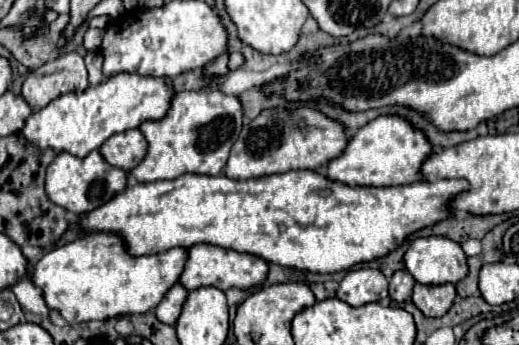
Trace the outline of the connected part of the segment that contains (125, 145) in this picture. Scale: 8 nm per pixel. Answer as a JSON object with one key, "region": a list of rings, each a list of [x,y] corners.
{"region":[[[129,129],[117,135],[111,135],[101,145],[101,155],[109,165],[115,165],[123,171],[131,171],[137,167],[147,153],[147,139],[139,129]]]}

